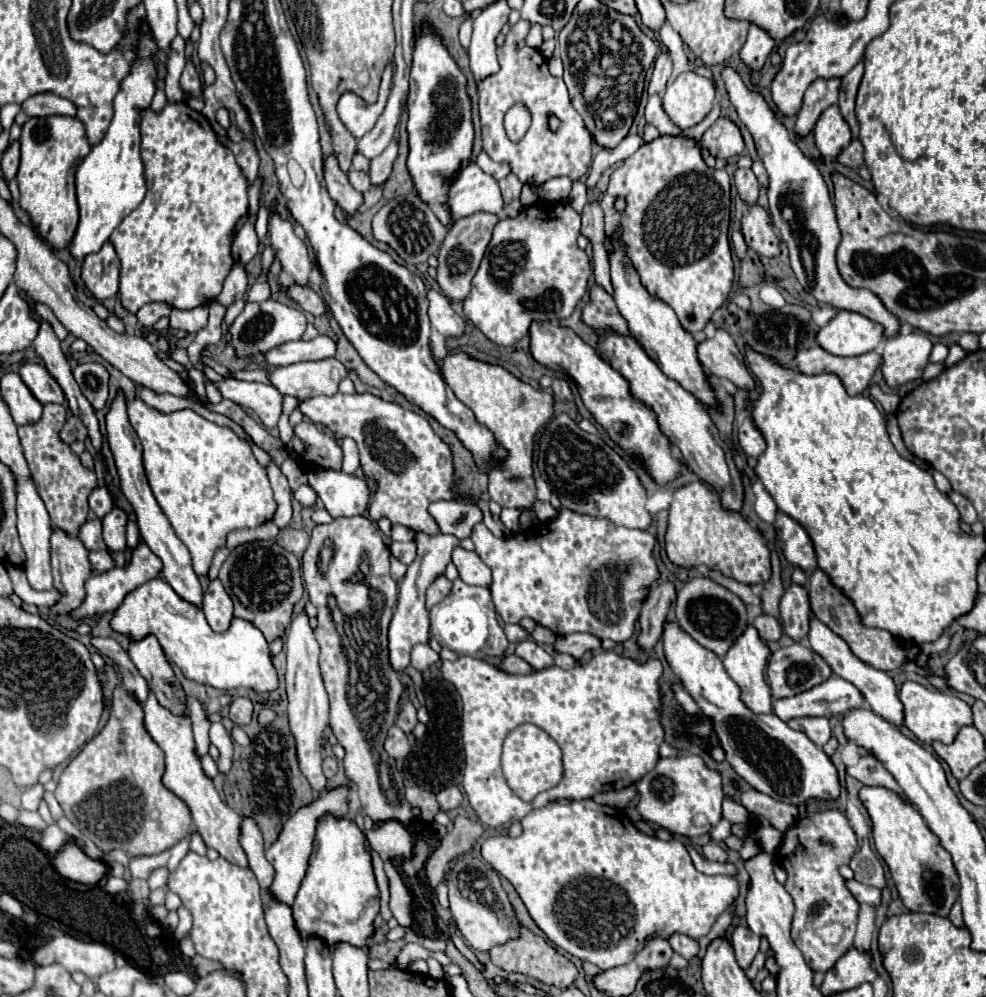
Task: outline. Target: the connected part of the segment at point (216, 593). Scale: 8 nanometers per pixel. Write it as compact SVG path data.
M218 579L212 581L210 587L208 587L208 591L204 593L202 611L206 615L208 625L216 633L224 633L232 625L234 605L232 605L232 599L228 597L228 593L224 591L224 587L222 587L222 583Z

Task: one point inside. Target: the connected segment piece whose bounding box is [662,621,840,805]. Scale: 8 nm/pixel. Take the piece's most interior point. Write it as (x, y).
(776, 760)

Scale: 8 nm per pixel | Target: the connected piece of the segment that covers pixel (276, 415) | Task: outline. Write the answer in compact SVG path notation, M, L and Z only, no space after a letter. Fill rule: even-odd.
M224 379L216 383L224 399L238 403L240 407L252 409L264 423L264 427L276 427L282 415L284 395L266 383L248 383L238 379Z

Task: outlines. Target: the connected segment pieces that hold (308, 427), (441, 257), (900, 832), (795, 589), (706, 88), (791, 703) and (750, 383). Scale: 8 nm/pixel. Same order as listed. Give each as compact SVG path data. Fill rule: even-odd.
M302 421L300 425L296 425L294 435L298 435L308 445L308 451L302 457L306 469L316 469L316 467L340 469L342 449L338 439L318 431L316 425L310 421Z
M476 213L476 215L470 215L470 217L464 217L464 219L458 219L454 223L454 227L448 231L442 247L440 247L440 253L438 253L438 275L436 275L436 281L442 289L442 293L452 301L452 303L464 303L464 299L470 295L470 283L472 283L472 277L476 275L478 271L478 265L484 257L484 251L490 243L490 237L492 237L492 229L494 225L498 223L498 217L496 215L488 215L488 213Z
M862 787L860 799L872 819L876 851L890 867L902 903L910 911L948 917L954 901L958 899L958 875L948 851L940 847L936 835L926 827L922 815L914 807L904 805L896 793L884 787Z
M790 585L780 599L780 613L784 621L784 633L794 641L804 641L810 625L810 599L802 585Z
M682 73L668 85L662 105L676 127L694 127L714 105L714 85L696 73Z
M836 675L800 695L772 701L774 713L784 721L794 717L824 716L829 718L832 729L841 725L838 714L856 707L864 707L864 697L852 683Z
M718 329L712 339L698 343L698 359L708 373L732 381L738 389L754 389L756 381L746 367L744 355L726 331Z

